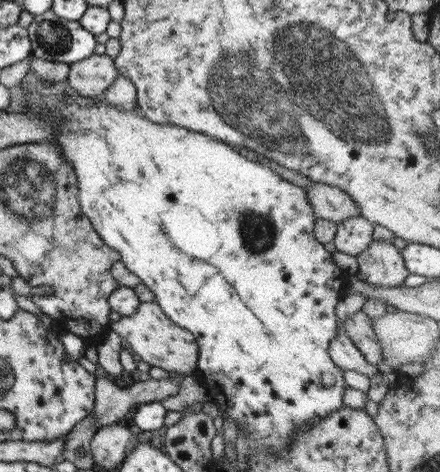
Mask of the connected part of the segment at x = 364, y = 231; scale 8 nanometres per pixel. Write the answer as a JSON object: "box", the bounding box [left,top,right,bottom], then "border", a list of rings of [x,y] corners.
{"box":[333,214,373,257],"border":[[[362,214],[350,216],[344,222],[337,224],[333,240],[337,250],[355,257],[364,252],[373,241],[373,225]]]}

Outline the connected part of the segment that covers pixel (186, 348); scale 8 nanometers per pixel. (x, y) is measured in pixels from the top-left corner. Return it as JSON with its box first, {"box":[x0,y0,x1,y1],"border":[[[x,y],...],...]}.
{"box":[108,300,199,376],"border":[[[156,300],[140,303],[138,310],[132,316],[122,316],[108,327],[121,336],[124,345],[136,359],[143,360],[151,366],[159,366],[168,373],[182,373],[184,376],[196,375],[199,359],[196,337],[189,330],[174,324]]]}

